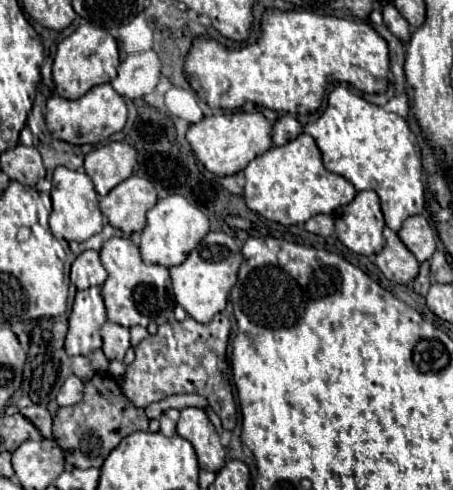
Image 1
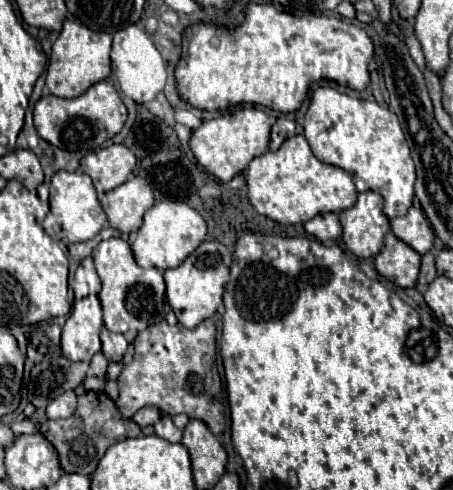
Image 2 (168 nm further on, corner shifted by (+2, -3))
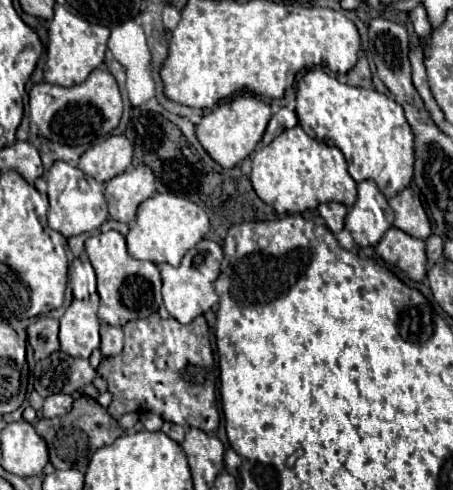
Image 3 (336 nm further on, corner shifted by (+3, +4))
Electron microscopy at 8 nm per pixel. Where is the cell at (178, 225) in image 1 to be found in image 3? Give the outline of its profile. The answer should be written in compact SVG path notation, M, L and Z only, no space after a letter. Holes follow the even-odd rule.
M156 193L138 207L136 219L130 223L130 233L126 235L128 253L134 259L146 259L156 265L180 265L184 253L204 239L208 229L208 215L196 203L172 193Z

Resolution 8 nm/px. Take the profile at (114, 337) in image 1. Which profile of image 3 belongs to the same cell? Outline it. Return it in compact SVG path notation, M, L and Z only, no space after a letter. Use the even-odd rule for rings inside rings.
M108 323L100 325L100 351L102 357L112 357L118 355L122 351L122 329L120 327L112 327Z

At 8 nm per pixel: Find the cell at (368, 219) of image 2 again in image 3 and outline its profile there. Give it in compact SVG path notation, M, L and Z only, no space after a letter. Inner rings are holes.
M374 181L358 183L358 199L346 215L346 229L360 247L378 245L380 237L392 227L392 211L388 199Z

